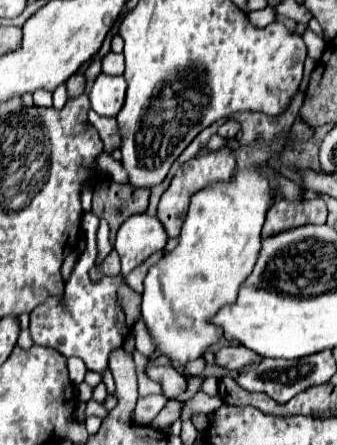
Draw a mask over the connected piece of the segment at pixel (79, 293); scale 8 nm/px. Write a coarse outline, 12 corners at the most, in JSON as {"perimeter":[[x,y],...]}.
{"perimeter":[[98,217],[64,287],[30,313],[36,345],[82,357],[104,375],[140,319],[120,275],[90,279]]}

